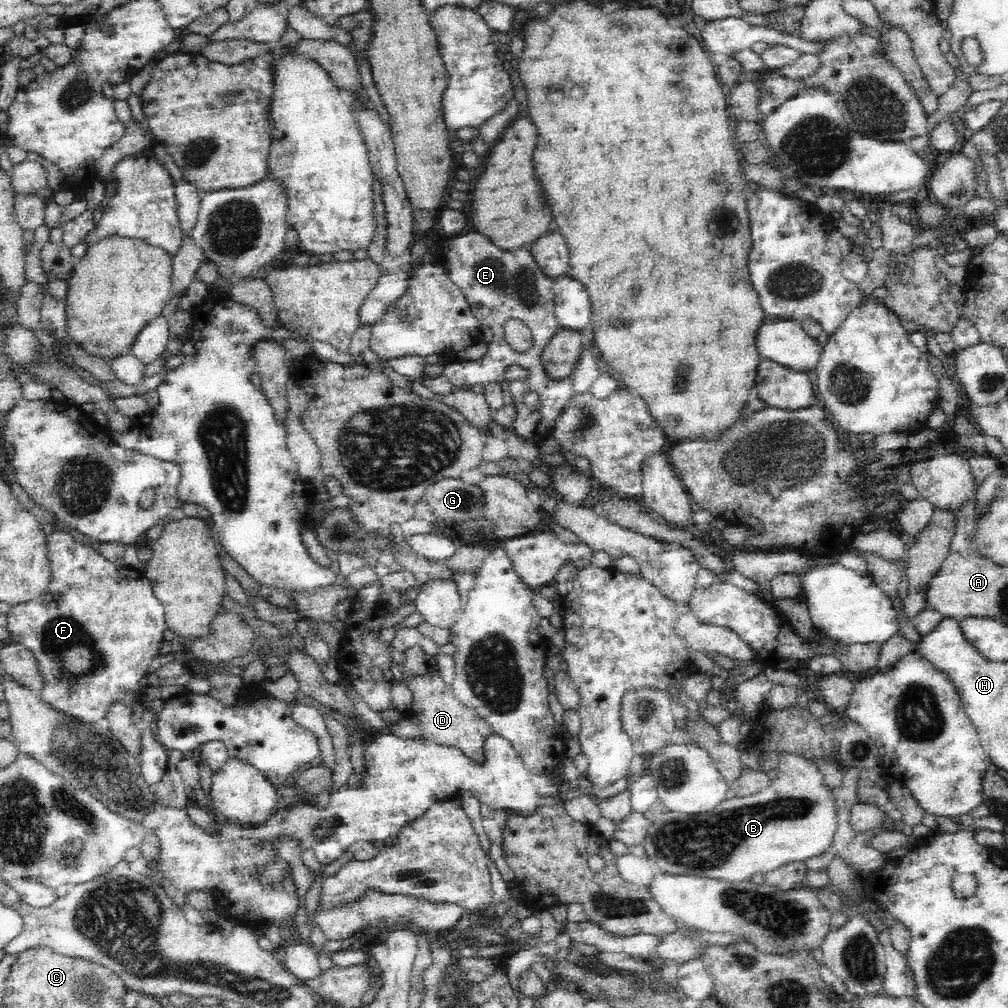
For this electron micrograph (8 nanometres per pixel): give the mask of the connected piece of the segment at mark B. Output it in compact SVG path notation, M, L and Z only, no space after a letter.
M782 751L777 766L777 778L768 788L750 796L727 798L712 812L689 815L668 811L659 814L650 823L642 842L648 858L662 873L703 876L738 883L750 880L754 874L765 875L790 862L802 862L831 850L831 842L838 828L835 802L817 765L806 757Z

